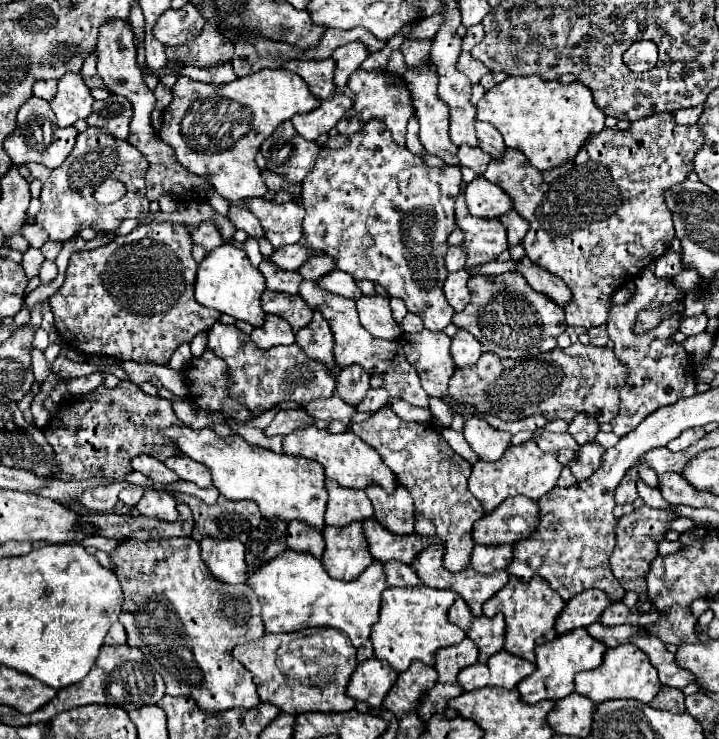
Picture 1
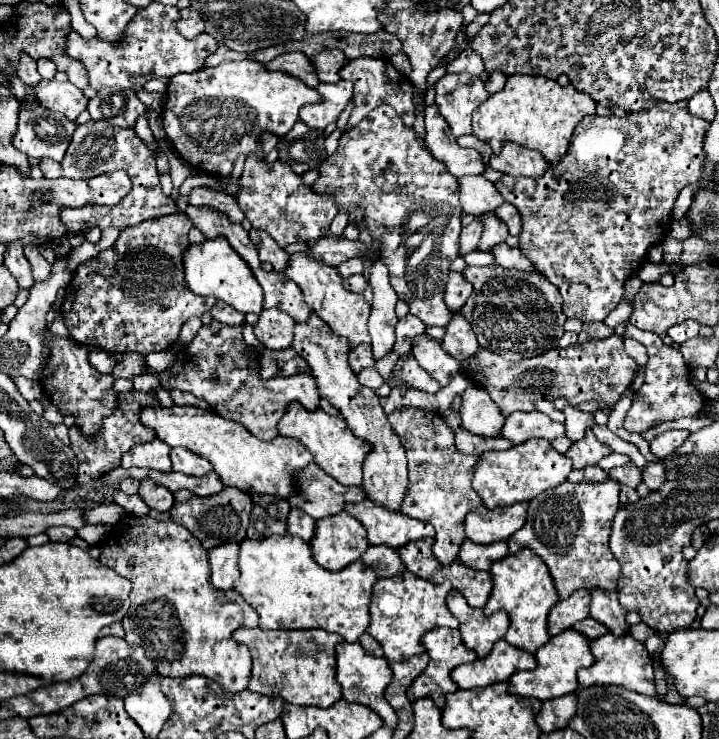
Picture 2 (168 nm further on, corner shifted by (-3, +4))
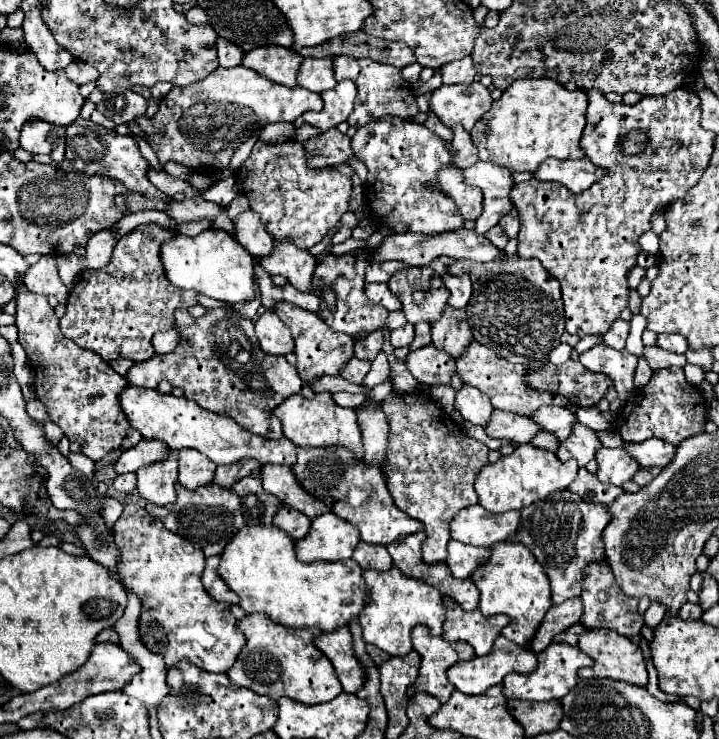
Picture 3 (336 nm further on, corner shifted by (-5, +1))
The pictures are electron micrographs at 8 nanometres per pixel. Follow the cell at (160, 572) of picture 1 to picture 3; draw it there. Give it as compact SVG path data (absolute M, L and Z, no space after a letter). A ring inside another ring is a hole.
M126 503L120 519L114 525L114 543L118 547L118 575L124 585L142 599L142 617L138 619L138 631L142 643L164 657L166 669L174 667L186 659L196 667L202 667L210 673L226 673L242 645L246 645L244 635L238 631L238 621L246 615L240 605L228 605L214 601L202 587L202 571L204 571L204 553L198 545L186 541L184 537L168 531L162 521L152 519L152 515L140 503Z

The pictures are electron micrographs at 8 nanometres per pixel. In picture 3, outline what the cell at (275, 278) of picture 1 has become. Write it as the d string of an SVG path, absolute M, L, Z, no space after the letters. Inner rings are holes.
M244 211L242 215L238 215L234 221L234 229L236 229L236 239L252 255L262 257L262 255L270 255L270 251L274 251L274 239L266 233L262 221L258 219L258 215L254 211Z

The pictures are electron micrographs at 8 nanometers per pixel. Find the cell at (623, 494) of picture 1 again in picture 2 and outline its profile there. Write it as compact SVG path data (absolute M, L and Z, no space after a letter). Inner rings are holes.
M628 462L624 466L618 466L618 468L612 468L608 472L608 476L612 476L612 480L618 480L620 484L628 484L630 488L636 488L642 480L640 480L640 470L636 468L634 462Z

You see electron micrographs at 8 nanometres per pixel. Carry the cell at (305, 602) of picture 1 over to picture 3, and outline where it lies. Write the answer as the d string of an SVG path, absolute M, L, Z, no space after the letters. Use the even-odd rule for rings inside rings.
M276 525L264 527L244 527L240 529L232 541L222 551L222 561L218 567L220 577L228 583L228 587L240 597L240 607L246 613L264 613L270 621L292 627L292 629L320 629L320 631L338 631L348 627L354 619L360 617L362 607L366 605L366 581L362 579L364 569L354 563L354 559L326 563L326 561L312 561L302 563L296 557L294 539L290 539L282 529Z

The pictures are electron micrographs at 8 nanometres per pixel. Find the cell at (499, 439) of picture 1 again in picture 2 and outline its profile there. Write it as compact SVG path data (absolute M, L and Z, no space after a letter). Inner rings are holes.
M470 386L464 390L460 416L462 426L480 436L498 436L500 424L504 424L500 408L494 404L490 394L480 386Z

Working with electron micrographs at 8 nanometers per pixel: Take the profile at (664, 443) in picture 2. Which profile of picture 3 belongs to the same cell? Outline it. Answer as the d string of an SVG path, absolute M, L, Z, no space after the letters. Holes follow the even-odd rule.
M646 439L646 443L628 443L624 449L634 455L642 467L666 467L674 457L674 443L662 443L662 439Z

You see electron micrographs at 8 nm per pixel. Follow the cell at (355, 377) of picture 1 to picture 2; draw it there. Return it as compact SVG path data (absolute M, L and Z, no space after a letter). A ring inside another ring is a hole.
M358 344L352 352L350 352L350 364L354 372L360 372L360 368L372 366L374 358L372 358L372 348L370 344Z

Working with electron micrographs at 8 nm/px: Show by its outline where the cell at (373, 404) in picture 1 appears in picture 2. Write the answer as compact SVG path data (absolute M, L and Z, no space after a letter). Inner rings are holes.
M374 366L370 368L362 368L356 378L360 380L360 384L364 384L366 388L372 388L372 390L378 390L382 384L384 384L384 378L378 374L378 370Z

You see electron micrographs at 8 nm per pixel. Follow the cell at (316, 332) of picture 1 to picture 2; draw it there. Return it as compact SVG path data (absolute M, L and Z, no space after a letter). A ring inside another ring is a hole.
M310 316L304 324L294 328L292 348L306 360L308 370L310 370L312 378L316 380L318 394L340 412L340 416L346 420L346 424L354 436L372 444L372 450L364 460L362 488L364 488L366 496L370 496L372 502L398 512L400 504L404 500L404 492L408 488L406 452L404 452L404 446L400 444L396 432L392 430L392 426L380 406L376 392L372 392L370 388L364 388L356 380L356 374L352 372L352 368L348 364L348 354L352 350L348 346L350 346L348 340L342 336L336 336L328 328L328 324L324 320L320 320L318 316Z

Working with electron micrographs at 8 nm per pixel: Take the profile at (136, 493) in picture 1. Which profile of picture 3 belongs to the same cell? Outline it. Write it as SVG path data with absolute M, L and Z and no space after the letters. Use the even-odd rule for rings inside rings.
M118 475L114 479L114 489L124 495L134 493L136 491L136 475Z

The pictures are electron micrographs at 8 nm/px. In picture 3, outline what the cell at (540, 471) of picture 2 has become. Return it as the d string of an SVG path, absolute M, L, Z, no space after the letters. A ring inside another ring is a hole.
M532 443L518 445L512 455L500 457L496 463L482 467L476 477L476 493L480 505L490 513L504 513L510 509L522 509L534 501L544 499L554 491L564 491L578 475L578 465L574 461L562 463L552 451L534 447Z

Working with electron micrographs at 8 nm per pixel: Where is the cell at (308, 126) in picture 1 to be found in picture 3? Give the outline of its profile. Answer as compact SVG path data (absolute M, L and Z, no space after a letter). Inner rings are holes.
M340 81L334 89L322 93L324 99L324 109L320 113L304 113L304 123L318 127L322 131L328 131L336 127L338 123L346 121L348 115L352 113L354 99L356 99L356 87L352 81Z

